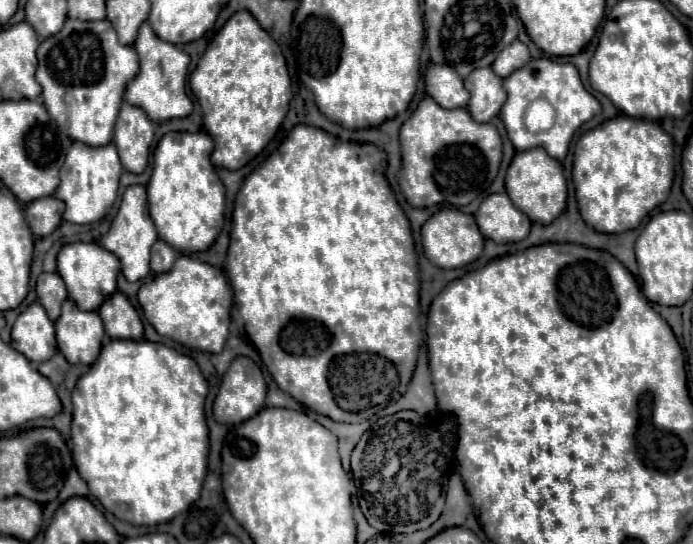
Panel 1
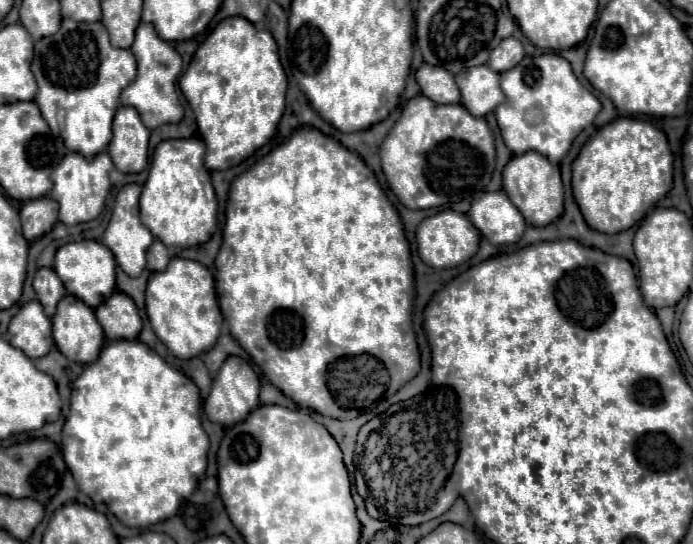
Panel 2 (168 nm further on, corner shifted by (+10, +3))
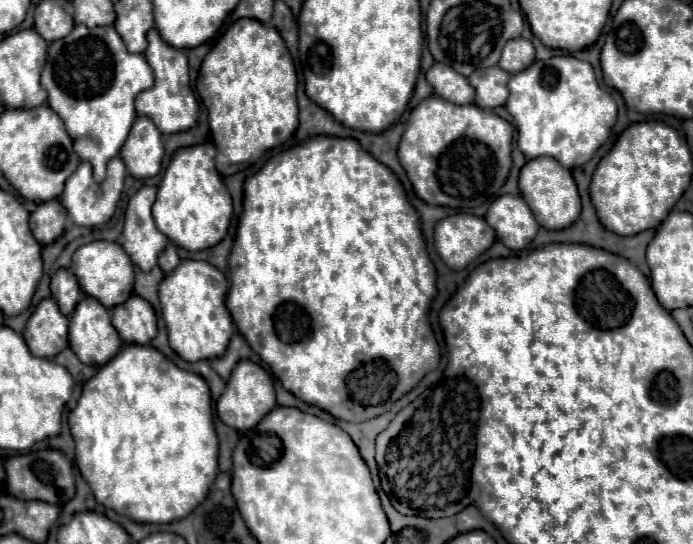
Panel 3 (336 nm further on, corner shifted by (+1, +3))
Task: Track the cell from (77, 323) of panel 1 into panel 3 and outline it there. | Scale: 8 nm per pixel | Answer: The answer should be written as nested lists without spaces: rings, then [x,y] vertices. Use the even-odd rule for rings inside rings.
[[[84,296],[78,302],[70,318],[70,348],[84,364],[102,366],[122,346],[122,340],[112,326],[110,310],[92,296]]]

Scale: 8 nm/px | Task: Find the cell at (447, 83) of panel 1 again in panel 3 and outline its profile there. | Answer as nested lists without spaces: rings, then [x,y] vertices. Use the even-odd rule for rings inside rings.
[[[436,62],[426,72],[426,80],[434,88],[434,94],[438,94],[444,100],[450,100],[452,104],[474,102],[474,88],[470,86],[468,78],[454,72],[454,68],[446,68],[446,64]]]

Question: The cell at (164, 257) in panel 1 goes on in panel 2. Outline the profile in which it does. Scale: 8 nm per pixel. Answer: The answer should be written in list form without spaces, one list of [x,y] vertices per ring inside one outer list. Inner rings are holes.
[[[155,240],[147,252],[147,268],[153,272],[159,272],[159,270],[165,270],[167,264],[169,264],[169,252],[167,252],[165,244]]]

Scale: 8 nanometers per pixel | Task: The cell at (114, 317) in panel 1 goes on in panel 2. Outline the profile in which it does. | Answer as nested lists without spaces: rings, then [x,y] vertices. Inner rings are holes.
[[[113,292],[109,300],[103,300],[95,316],[107,340],[135,340],[143,326],[133,300],[123,292]]]

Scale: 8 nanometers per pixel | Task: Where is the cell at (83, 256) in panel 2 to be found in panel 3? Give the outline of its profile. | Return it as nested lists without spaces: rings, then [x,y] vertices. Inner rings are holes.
[[[96,240],[96,242],[90,242],[86,246],[80,246],[72,256],[70,270],[74,272],[74,276],[78,276],[82,290],[88,296],[94,296],[96,300],[100,300],[106,308],[114,308],[132,296],[134,266],[118,242]]]

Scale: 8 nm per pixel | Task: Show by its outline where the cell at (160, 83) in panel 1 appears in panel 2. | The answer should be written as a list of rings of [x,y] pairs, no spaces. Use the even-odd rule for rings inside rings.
[[[141,22],[135,30],[135,42],[131,46],[131,52],[137,60],[137,78],[127,88],[123,88],[121,104],[137,108],[147,128],[157,128],[165,122],[179,122],[183,118],[183,108],[177,96],[177,78],[181,74],[183,64],[177,50],[157,36],[153,24]]]

